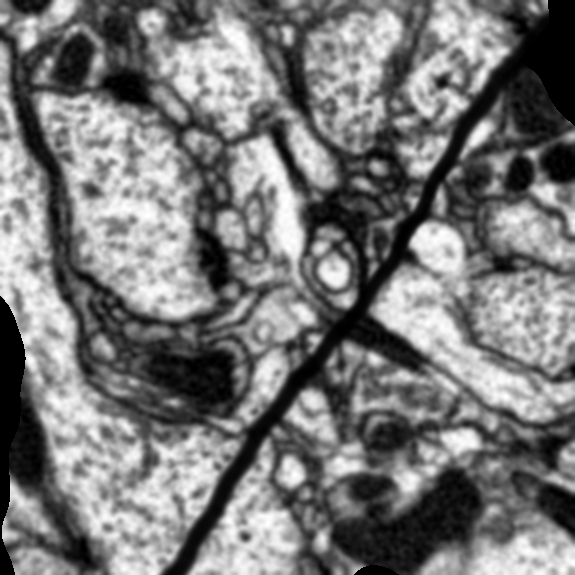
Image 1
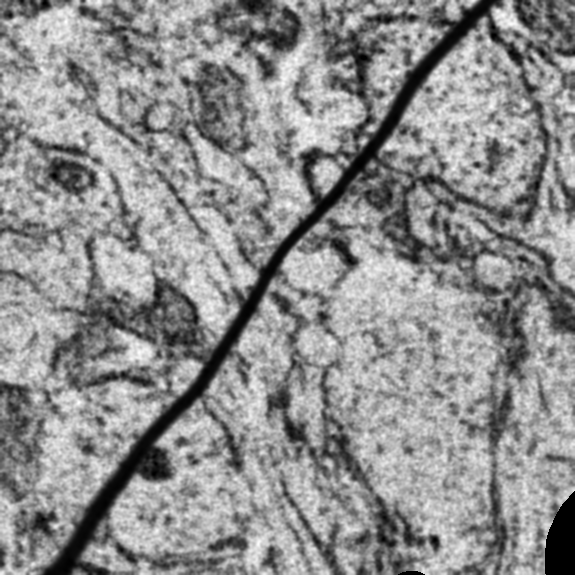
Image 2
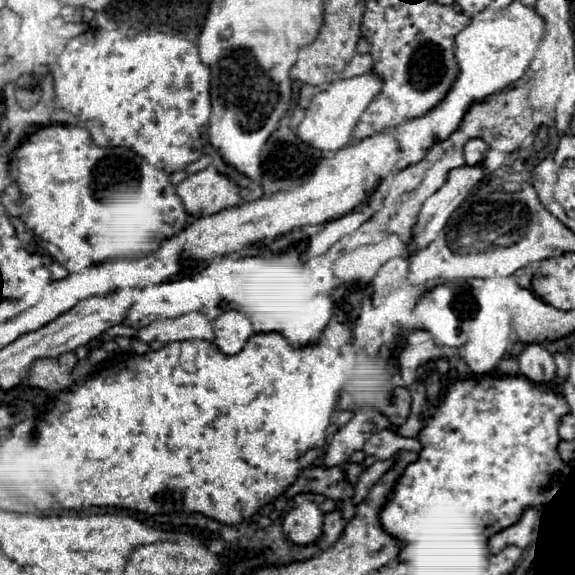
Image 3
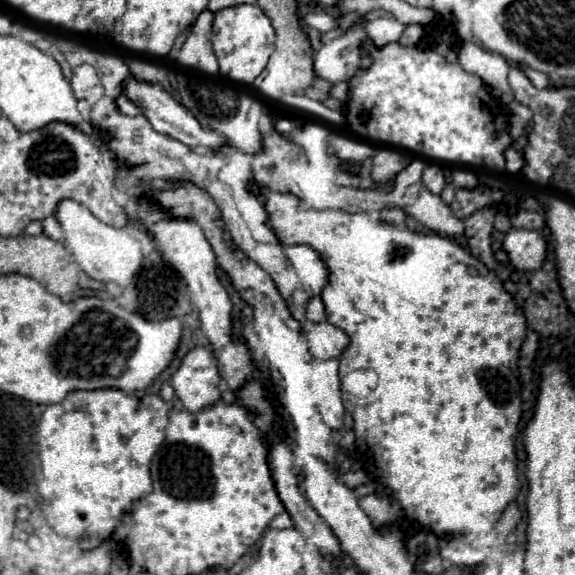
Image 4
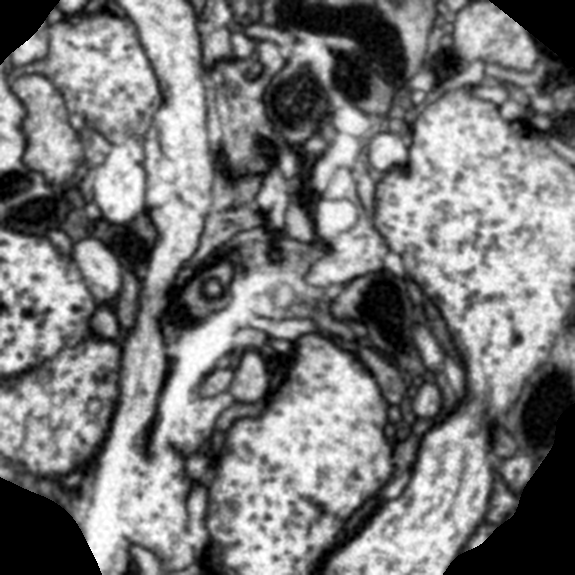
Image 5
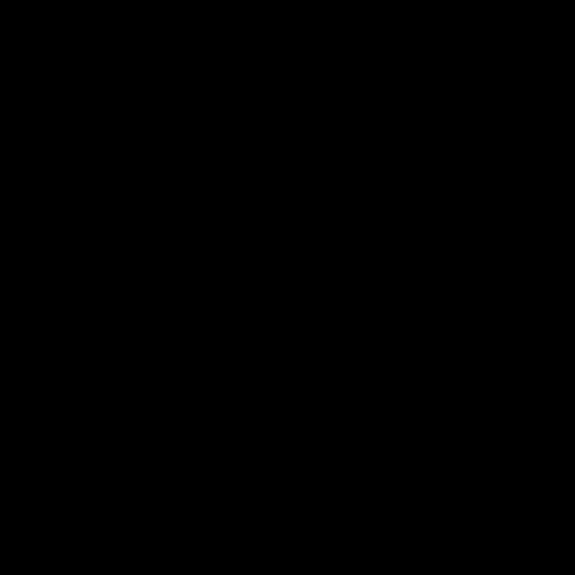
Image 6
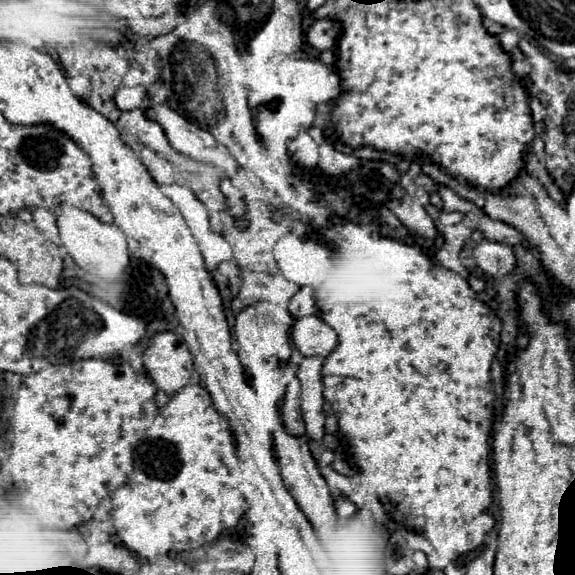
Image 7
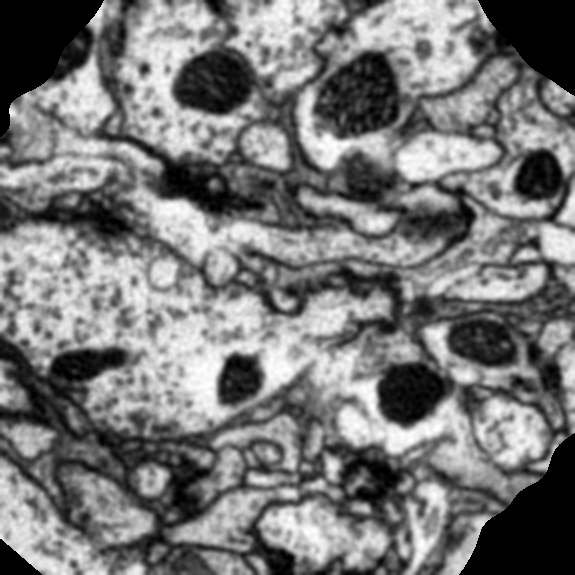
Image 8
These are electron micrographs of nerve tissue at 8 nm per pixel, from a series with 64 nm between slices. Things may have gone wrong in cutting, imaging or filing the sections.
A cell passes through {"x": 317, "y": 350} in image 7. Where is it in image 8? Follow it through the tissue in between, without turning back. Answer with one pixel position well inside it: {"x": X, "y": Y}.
{"x": 220, "y": 267}

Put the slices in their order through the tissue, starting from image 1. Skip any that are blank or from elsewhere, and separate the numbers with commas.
1, 5, 2, 7, 3, 4, 8

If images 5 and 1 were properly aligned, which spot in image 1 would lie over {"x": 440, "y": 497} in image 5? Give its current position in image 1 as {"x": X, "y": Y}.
{"x": 15, "y": 292}

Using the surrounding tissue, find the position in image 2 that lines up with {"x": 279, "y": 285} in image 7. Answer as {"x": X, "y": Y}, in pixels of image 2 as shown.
{"x": 279, "y": 292}

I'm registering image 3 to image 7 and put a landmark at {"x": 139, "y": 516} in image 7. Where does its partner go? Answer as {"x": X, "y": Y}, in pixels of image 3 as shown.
{"x": 57, "y": 156}

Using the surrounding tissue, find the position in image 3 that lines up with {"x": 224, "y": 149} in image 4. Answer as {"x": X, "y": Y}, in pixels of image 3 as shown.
{"x": 420, "y": 234}

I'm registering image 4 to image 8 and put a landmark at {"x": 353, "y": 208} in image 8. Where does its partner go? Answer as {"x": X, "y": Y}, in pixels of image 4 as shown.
{"x": 193, "y": 273}

